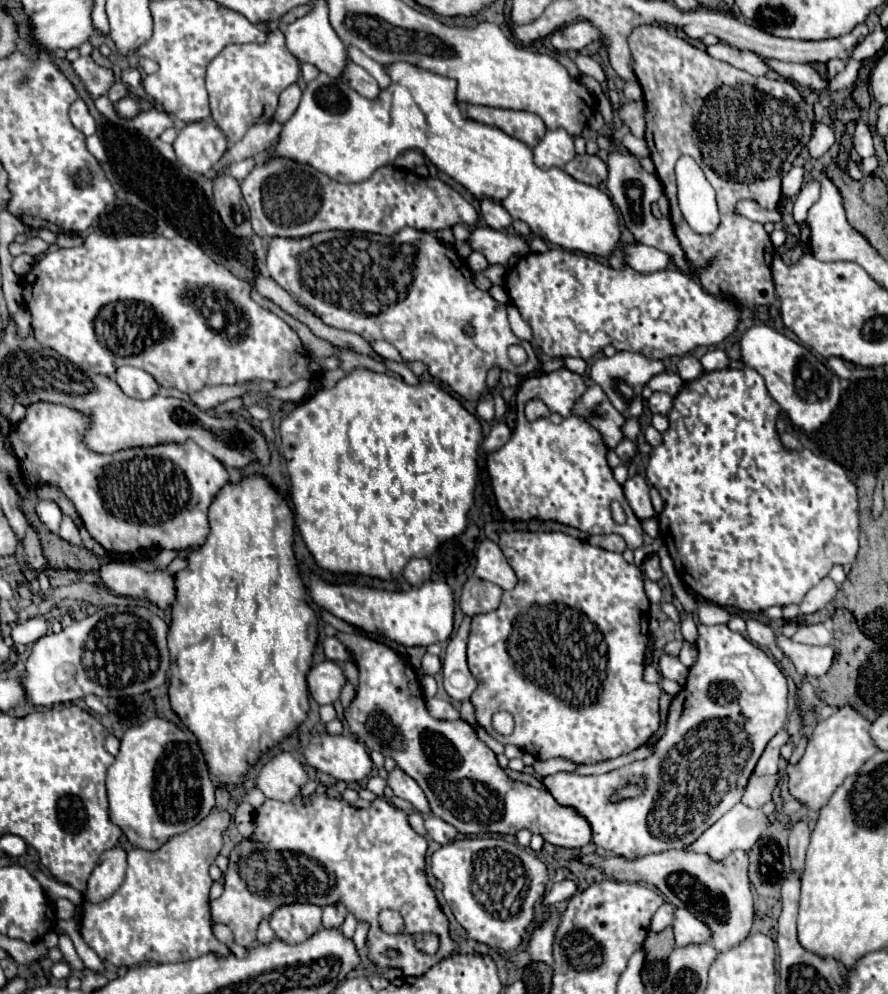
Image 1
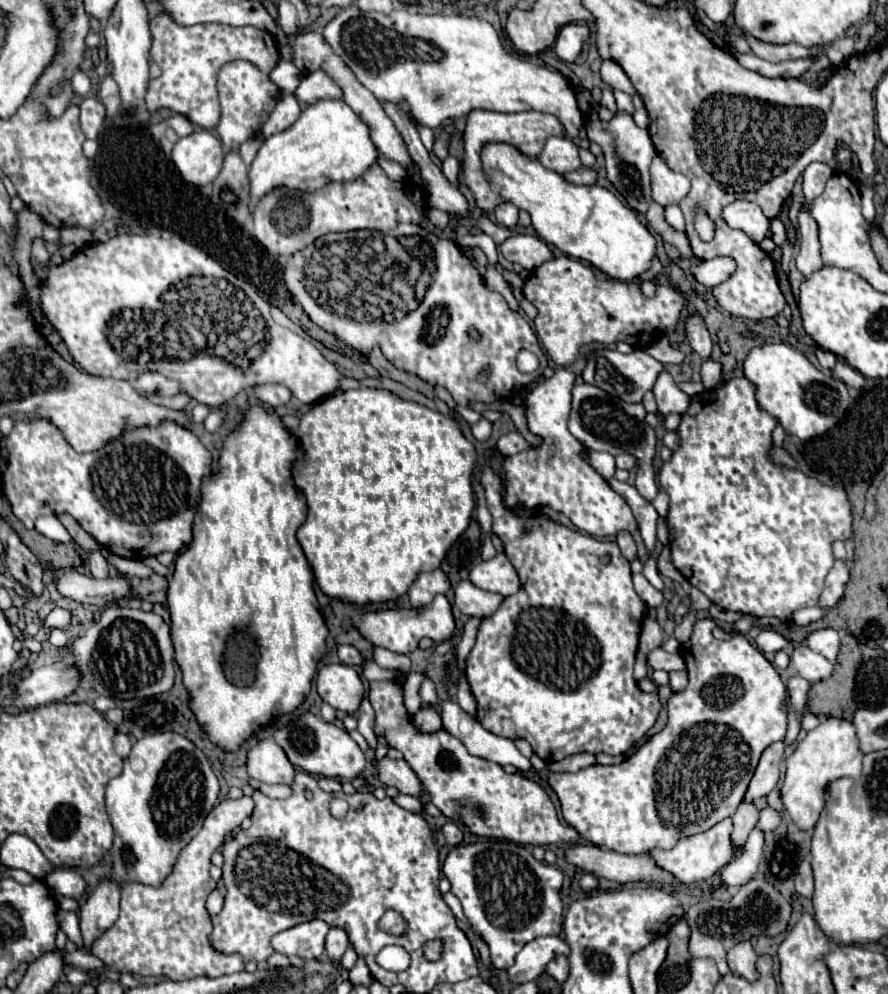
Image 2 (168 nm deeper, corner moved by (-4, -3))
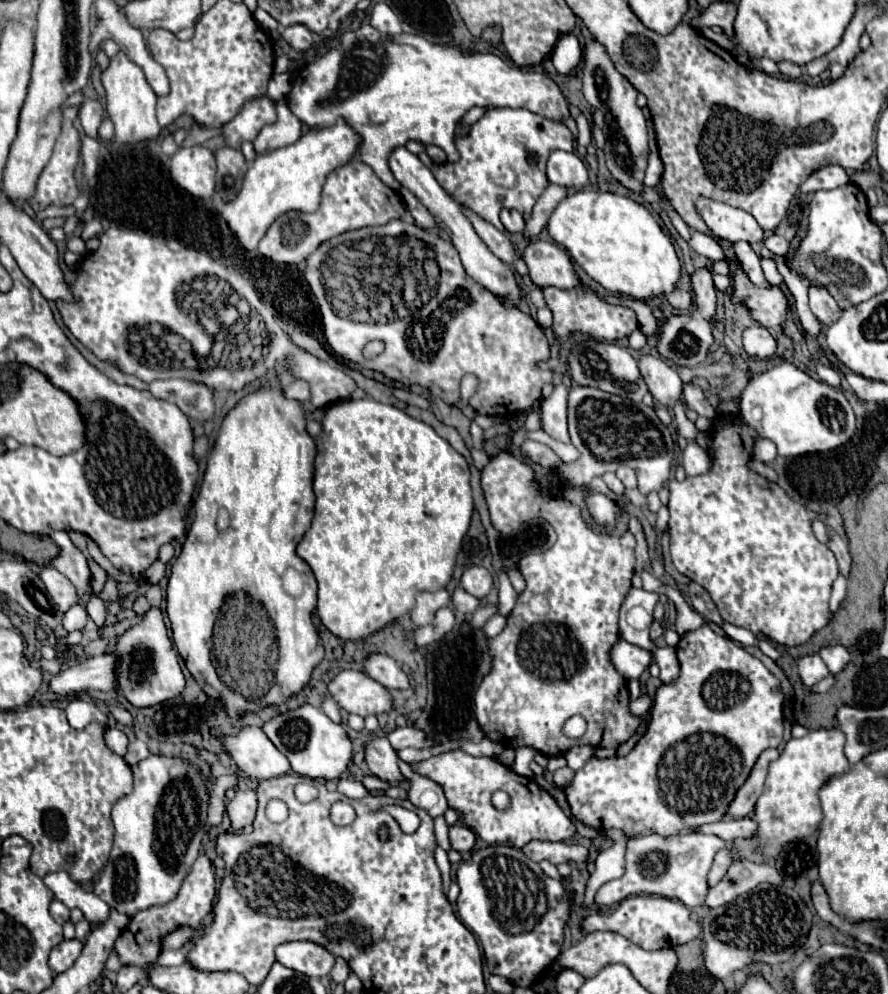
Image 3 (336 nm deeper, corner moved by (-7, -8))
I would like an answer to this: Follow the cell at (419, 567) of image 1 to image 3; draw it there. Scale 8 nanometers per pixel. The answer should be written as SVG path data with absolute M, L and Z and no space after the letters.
M443 588L443 590L437 590L437 592L421 592L417 594L417 602L415 602L415 608L411 610L411 620L415 626L425 626L425 624L431 624L431 620L435 618L435 612L443 606L447 606L451 600L449 592Z

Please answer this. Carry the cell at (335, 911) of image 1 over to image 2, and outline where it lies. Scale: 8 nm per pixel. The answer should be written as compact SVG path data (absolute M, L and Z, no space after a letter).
M332 927L328 931L328 935L326 935L326 953L328 953L328 957L334 963L338 963L342 959L342 955L344 955L346 947L348 947L348 935L346 935L346 931L340 931L340 929Z

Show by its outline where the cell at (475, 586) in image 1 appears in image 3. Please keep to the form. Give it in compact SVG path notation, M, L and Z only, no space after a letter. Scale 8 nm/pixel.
M455 588L451 600L453 600L453 606L455 606L461 614L467 614L467 616L471 616L477 608L481 608L481 600L475 598L475 596L471 596L471 594L465 592L463 588Z

